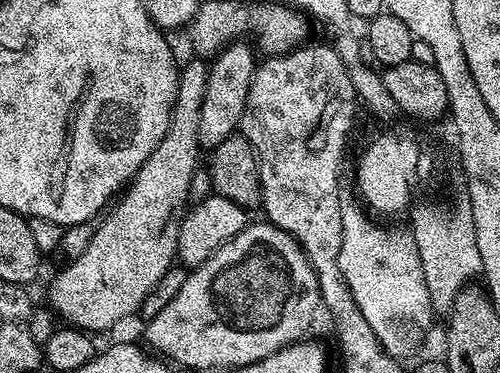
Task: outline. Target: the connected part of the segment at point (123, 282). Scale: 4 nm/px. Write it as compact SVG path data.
M194 60L180 68L175 107L161 143L157 143L149 159L145 159L145 163L135 172L135 176L131 178L122 196L114 202L110 212L96 224L93 240L89 243L89 247L85 247L85 255L81 255L75 261L67 261L64 269L52 279L51 286L47 289L47 297L51 300L50 308L62 320L64 317L67 320L64 322L68 326L98 335L106 329L113 328L118 321L123 321L126 317L134 318L139 308L143 306L145 295L149 295L149 291L153 291L153 287L161 283L161 275L165 275L165 271L173 268L179 247L179 223L183 220L189 205L187 200L189 183L193 179L195 170L201 165L199 128L209 65L206 60Z

